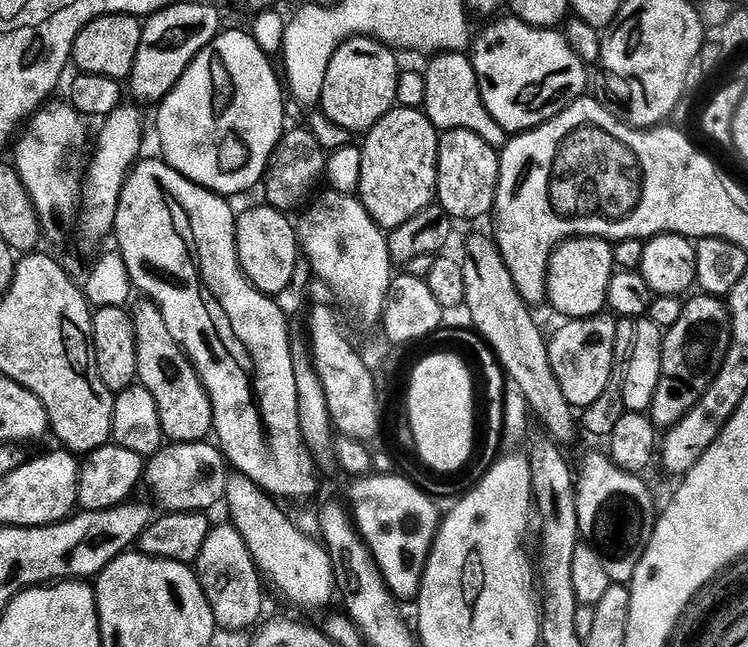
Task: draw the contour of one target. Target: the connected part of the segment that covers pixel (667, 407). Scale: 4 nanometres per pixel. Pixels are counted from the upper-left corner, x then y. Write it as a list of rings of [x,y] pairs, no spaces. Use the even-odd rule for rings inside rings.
[[[696,294],[696,297],[685,303],[682,310],[682,318],[674,322],[664,333],[664,345],[662,346],[662,378],[658,378],[658,390],[654,390],[654,402],[650,409],[652,423],[657,429],[667,430],[675,428],[698,406],[702,394],[714,382],[718,370],[724,364],[724,358],[728,355],[728,345],[732,343],[732,313],[723,299],[707,294]]]

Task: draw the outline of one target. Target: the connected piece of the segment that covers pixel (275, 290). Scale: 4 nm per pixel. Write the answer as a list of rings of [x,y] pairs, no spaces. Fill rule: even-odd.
[[[261,206],[261,208],[248,208],[236,217],[236,257],[240,259],[240,269],[244,271],[244,276],[260,292],[265,292],[267,296],[279,297],[279,292],[284,292],[287,288],[293,287],[292,279],[296,273],[298,263],[298,241],[297,229],[293,221],[288,221],[289,217],[276,208]]]

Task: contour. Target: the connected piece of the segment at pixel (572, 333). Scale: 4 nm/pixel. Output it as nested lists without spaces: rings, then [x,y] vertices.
[[[601,314],[586,320],[569,319],[548,340],[548,357],[550,370],[554,370],[554,378],[558,378],[558,386],[562,386],[562,394],[566,394],[566,402],[570,402],[573,409],[583,410],[598,402],[604,392],[609,391],[608,382],[612,378],[612,364],[615,363],[616,351],[614,338],[616,337],[617,317],[612,314]]]

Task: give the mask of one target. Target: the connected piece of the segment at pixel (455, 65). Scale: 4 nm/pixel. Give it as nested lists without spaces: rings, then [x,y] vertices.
[[[459,51],[433,55],[427,62],[429,64],[428,73],[424,76],[422,111],[430,123],[437,130],[470,130],[492,148],[503,149],[506,133],[482,102],[478,78],[471,59],[463,51]]]

